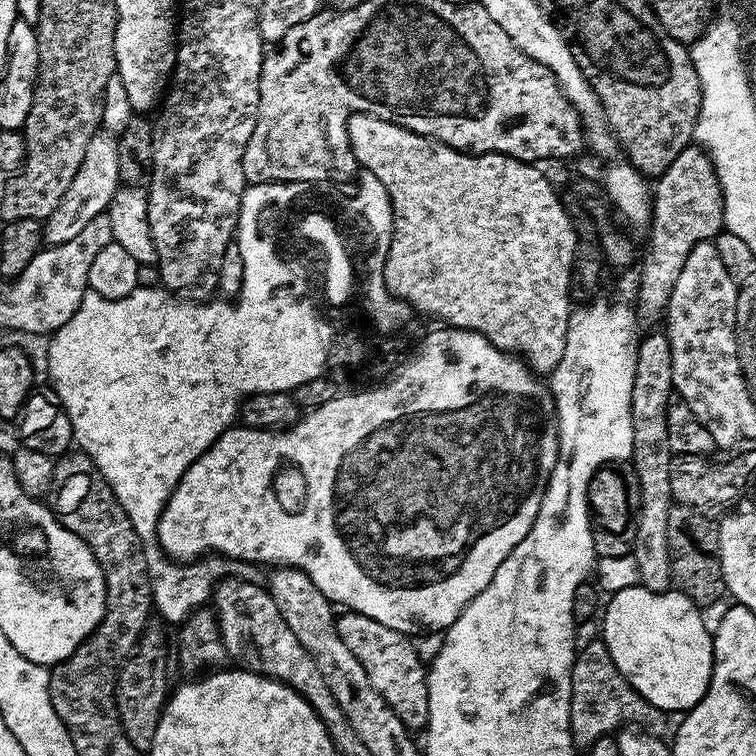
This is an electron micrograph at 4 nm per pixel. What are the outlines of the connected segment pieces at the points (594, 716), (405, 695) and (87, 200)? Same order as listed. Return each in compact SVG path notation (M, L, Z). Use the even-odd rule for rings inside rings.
M596 638L576 653L572 664L572 693L570 694L570 726L572 742L577 749L588 750L597 740L611 737L625 726L635 726L652 734L663 733L665 713L642 698L626 682L626 678L614 666L610 650L603 639Z
M345 611L336 616L338 638L346 642L350 654L362 662L362 670L366 670L366 678L370 678L370 686L382 694L382 698L394 710L397 718L410 730L423 729L428 723L430 706L428 705L428 674L426 664L420 661L416 648L409 637L398 630L390 630L390 626L382 626L374 618L366 618L366 614Z
M97 134L90 138L90 146L86 146L86 158L82 158L82 166L78 166L78 174L74 174L74 182L66 186L66 194L62 194L62 202L58 202L58 210L50 214L42 224L42 236L49 245L64 243L77 237L92 218L107 213L108 204L121 187L122 181L118 170L117 137L111 134Z

